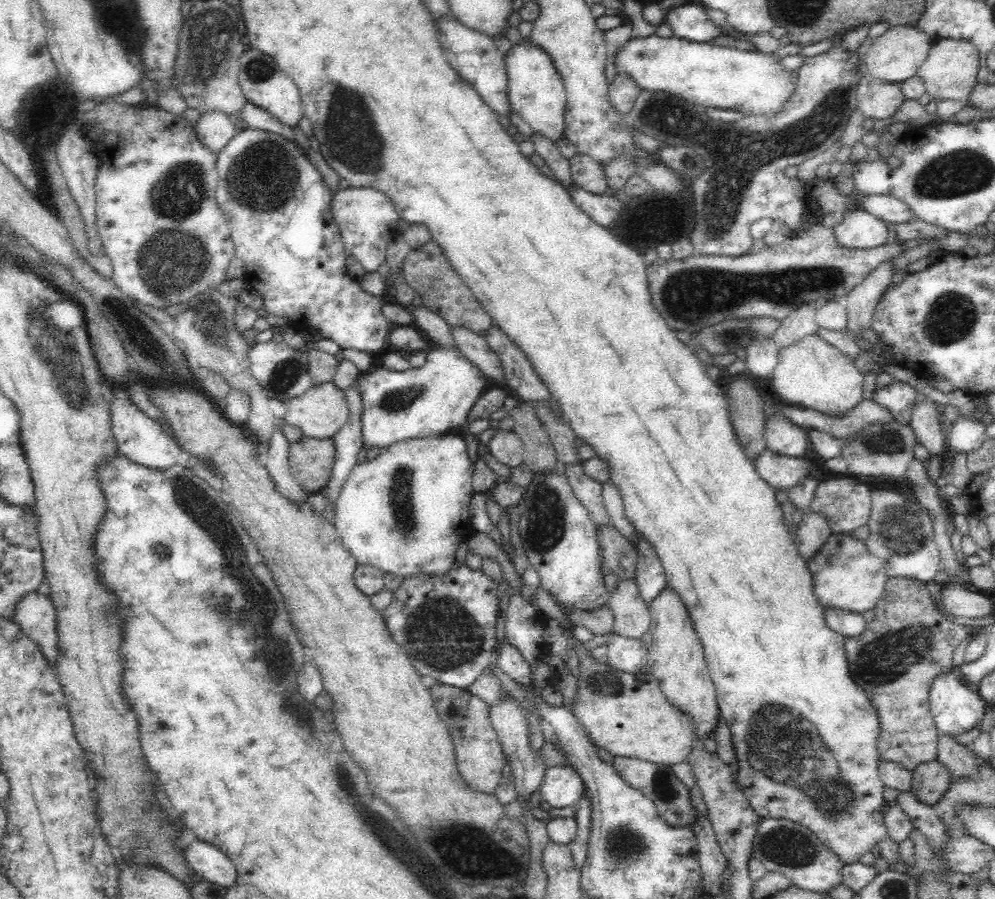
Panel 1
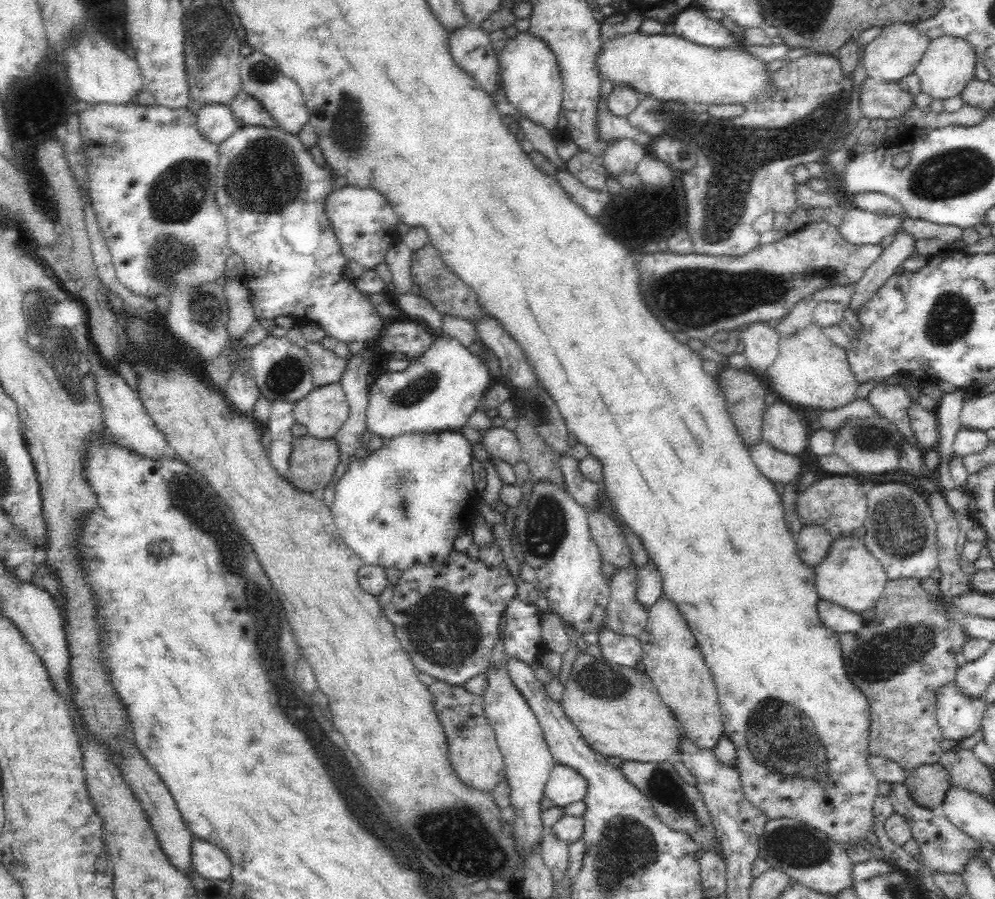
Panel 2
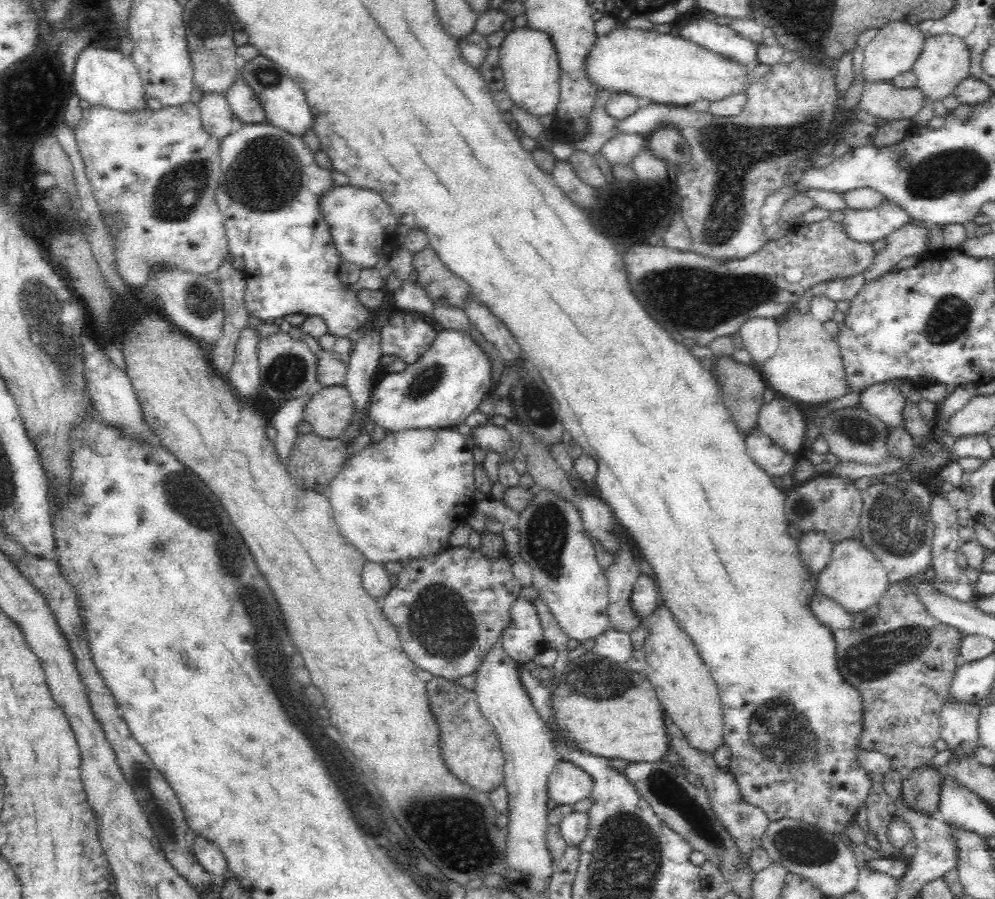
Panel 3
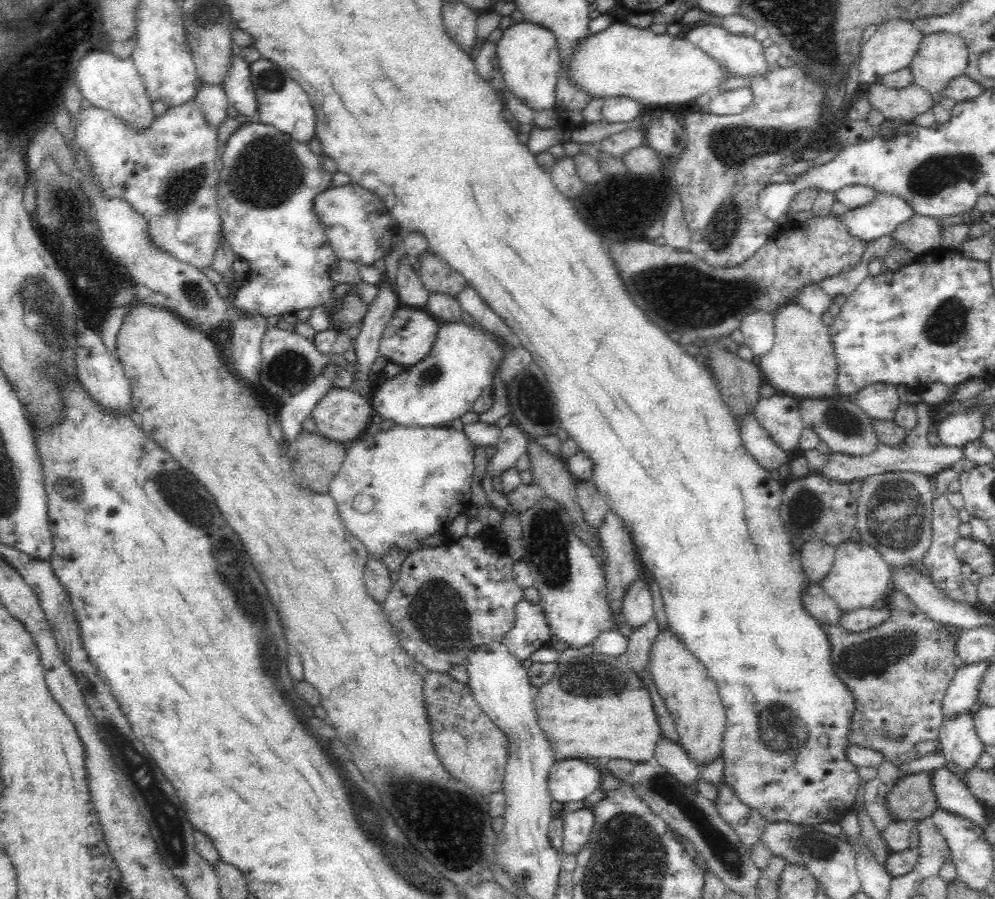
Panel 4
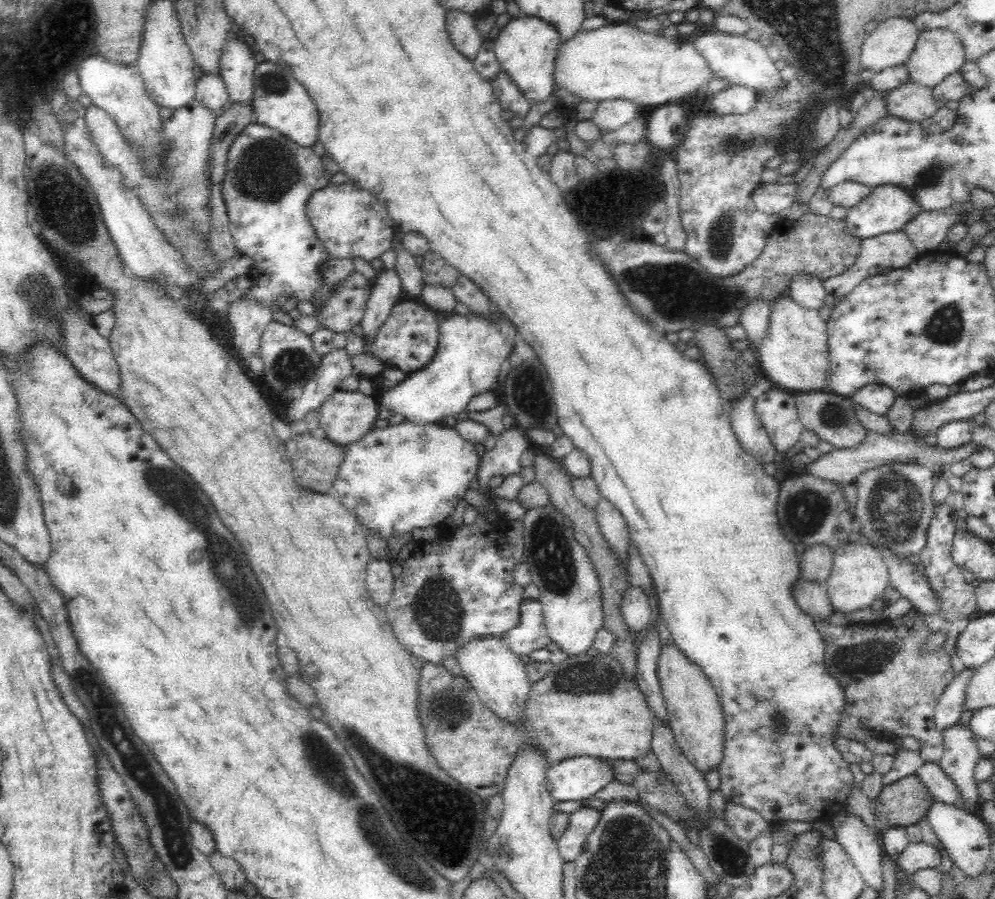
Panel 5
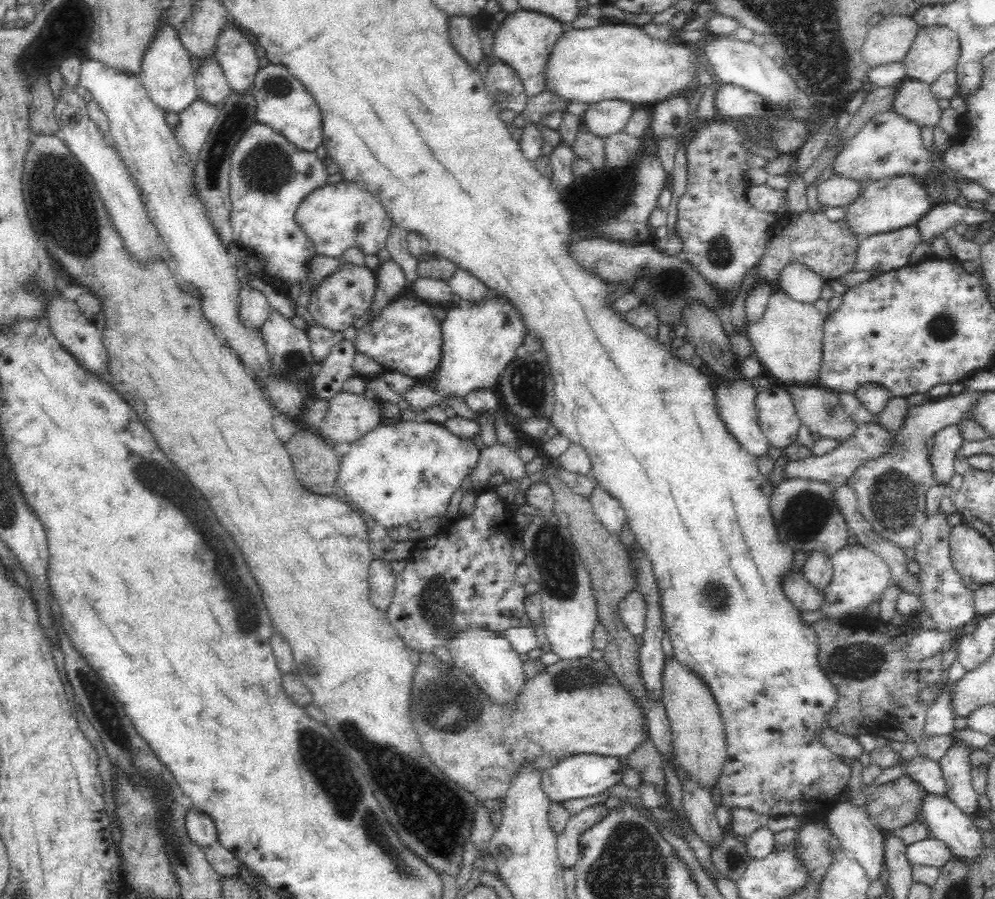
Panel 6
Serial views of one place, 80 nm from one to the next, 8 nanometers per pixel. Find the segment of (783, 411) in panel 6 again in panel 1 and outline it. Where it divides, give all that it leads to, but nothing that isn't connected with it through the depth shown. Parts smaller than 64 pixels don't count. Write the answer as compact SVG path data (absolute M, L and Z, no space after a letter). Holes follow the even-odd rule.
M777 414L765 422L765 444L770 451L788 457L802 458L810 452L807 429Z

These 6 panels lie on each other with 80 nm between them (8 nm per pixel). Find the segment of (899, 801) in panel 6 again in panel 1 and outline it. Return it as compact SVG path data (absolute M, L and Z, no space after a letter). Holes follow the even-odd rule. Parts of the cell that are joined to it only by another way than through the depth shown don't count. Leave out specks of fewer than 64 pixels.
M937 760L922 762L913 770L910 791L920 802L934 805L944 796L951 778L951 772L945 764Z

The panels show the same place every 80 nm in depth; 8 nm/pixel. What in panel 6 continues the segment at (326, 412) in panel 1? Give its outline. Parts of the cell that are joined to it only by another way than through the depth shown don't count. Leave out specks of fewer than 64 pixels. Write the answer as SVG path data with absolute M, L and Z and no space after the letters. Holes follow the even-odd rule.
M341 391L328 402L326 417L322 420L318 431L324 440L332 444L355 442L382 424L381 404L377 399L368 400L364 395Z

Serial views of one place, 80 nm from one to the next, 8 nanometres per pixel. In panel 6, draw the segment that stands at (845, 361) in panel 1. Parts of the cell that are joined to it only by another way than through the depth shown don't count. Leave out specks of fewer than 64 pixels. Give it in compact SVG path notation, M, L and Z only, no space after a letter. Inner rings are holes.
M774 290L770 295L766 310L757 323L744 325L744 334L749 338L753 355L764 366L768 375L782 382L784 386L820 386L820 368L823 357L823 330L825 318L813 304L804 304L792 300L782 290Z

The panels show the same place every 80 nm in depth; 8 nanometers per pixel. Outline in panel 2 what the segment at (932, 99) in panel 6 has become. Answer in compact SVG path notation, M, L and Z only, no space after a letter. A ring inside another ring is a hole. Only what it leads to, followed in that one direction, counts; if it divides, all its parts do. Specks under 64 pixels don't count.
M866 77L860 85L859 107L861 116L868 119L898 118L914 104L914 95L902 90L897 81L878 81Z

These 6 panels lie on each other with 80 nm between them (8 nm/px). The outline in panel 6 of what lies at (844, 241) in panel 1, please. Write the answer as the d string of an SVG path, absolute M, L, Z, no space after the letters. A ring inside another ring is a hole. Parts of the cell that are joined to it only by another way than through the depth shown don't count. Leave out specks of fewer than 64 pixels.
M902 175L866 183L860 196L852 204L845 206L843 211L848 228L863 238L914 225L916 220L920 220L933 207L930 197L926 195L924 183L920 183L910 175Z

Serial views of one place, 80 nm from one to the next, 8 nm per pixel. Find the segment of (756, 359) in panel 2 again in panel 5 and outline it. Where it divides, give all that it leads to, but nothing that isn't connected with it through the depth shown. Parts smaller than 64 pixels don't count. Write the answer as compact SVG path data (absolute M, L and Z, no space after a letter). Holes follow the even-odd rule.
M762 299L750 301L742 311L740 325L745 329L746 340L753 350L765 339L769 329L770 303Z

